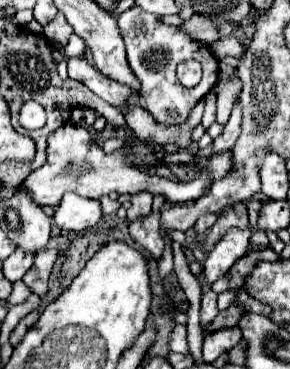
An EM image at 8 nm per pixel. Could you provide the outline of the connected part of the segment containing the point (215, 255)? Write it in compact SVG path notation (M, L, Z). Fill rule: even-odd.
M230 229L204 261L204 279L220 279L236 259L240 259L250 241L248 229Z

